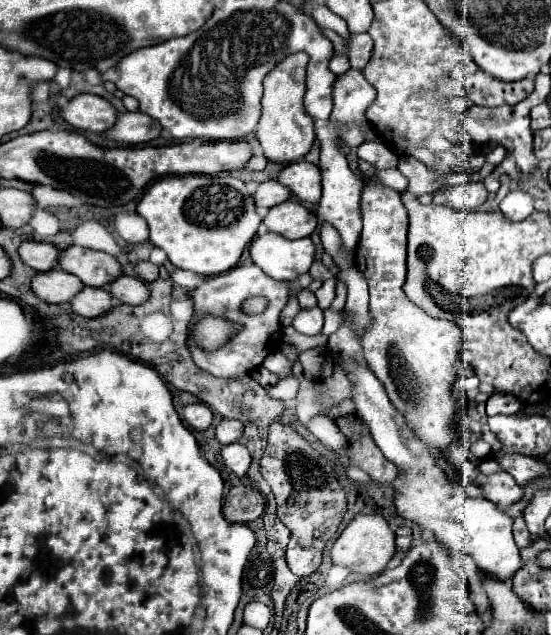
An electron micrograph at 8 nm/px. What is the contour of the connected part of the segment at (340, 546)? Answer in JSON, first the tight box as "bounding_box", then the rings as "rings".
{"bounding_box":[330,514,396,576],"rings":[[[358,514],[338,536],[330,554],[334,564],[344,564],[364,576],[376,576],[386,568],[388,560],[394,556],[396,552],[394,540],[396,540],[394,532],[390,530],[388,522],[380,514]]]}

